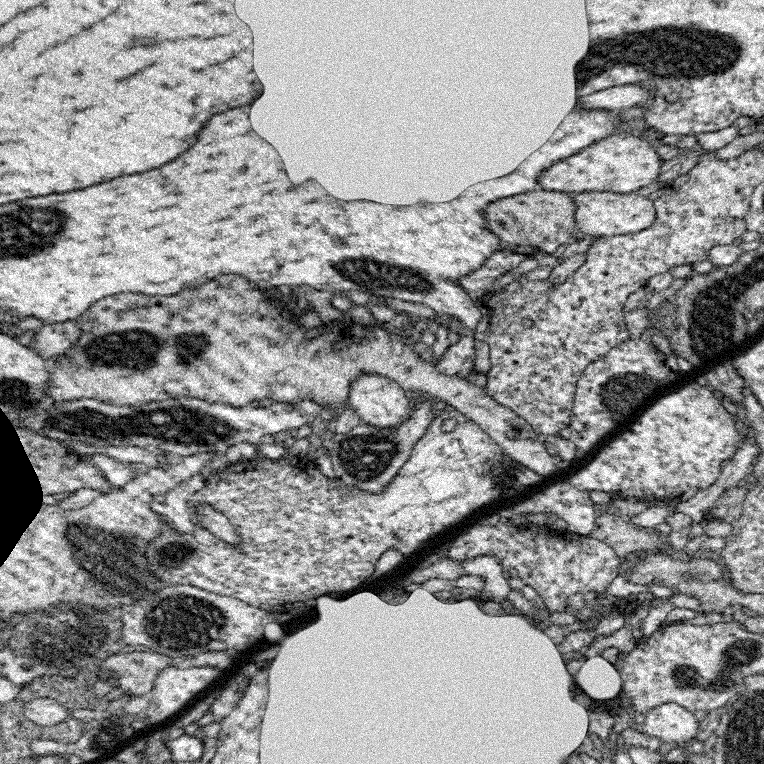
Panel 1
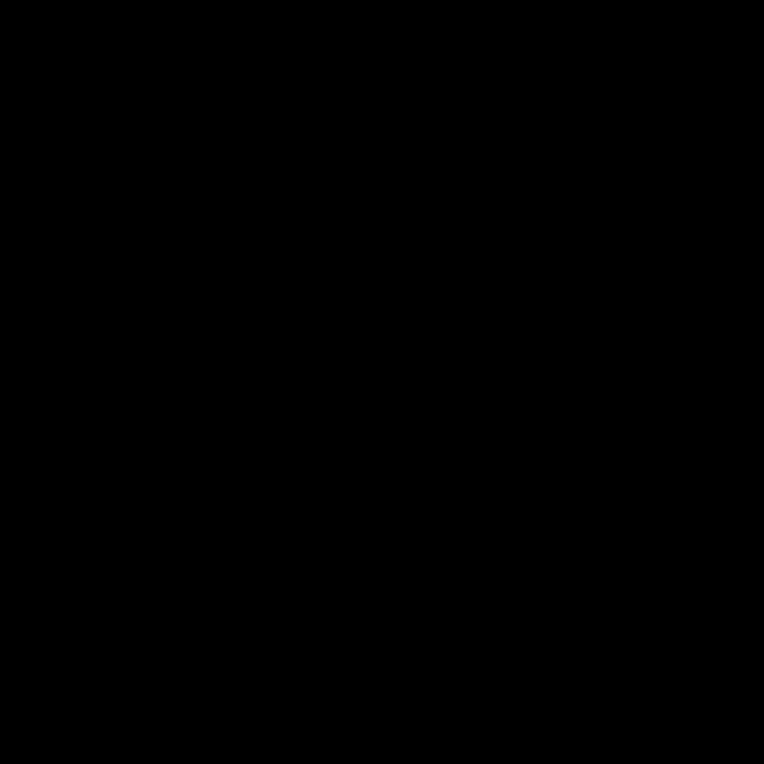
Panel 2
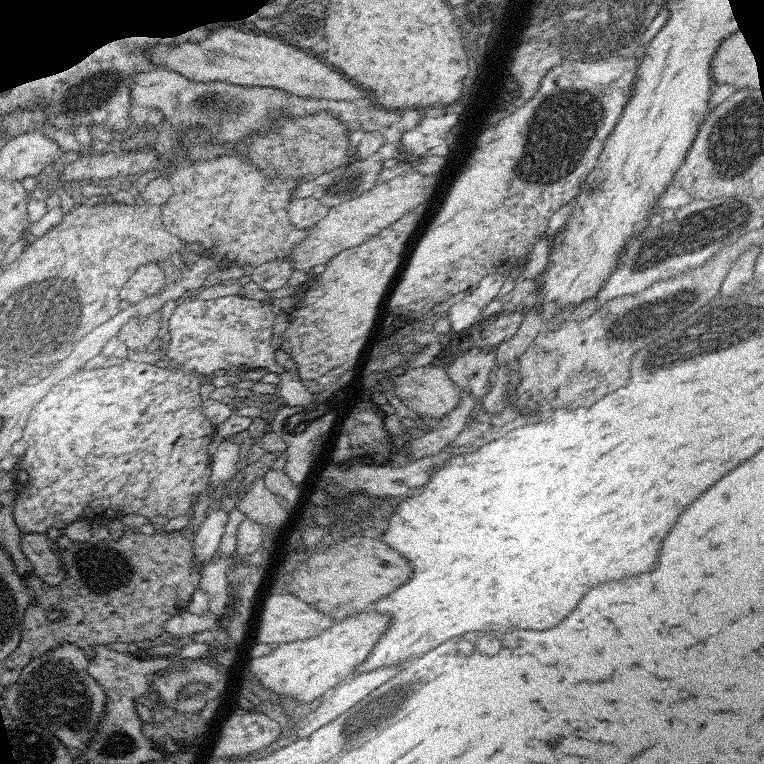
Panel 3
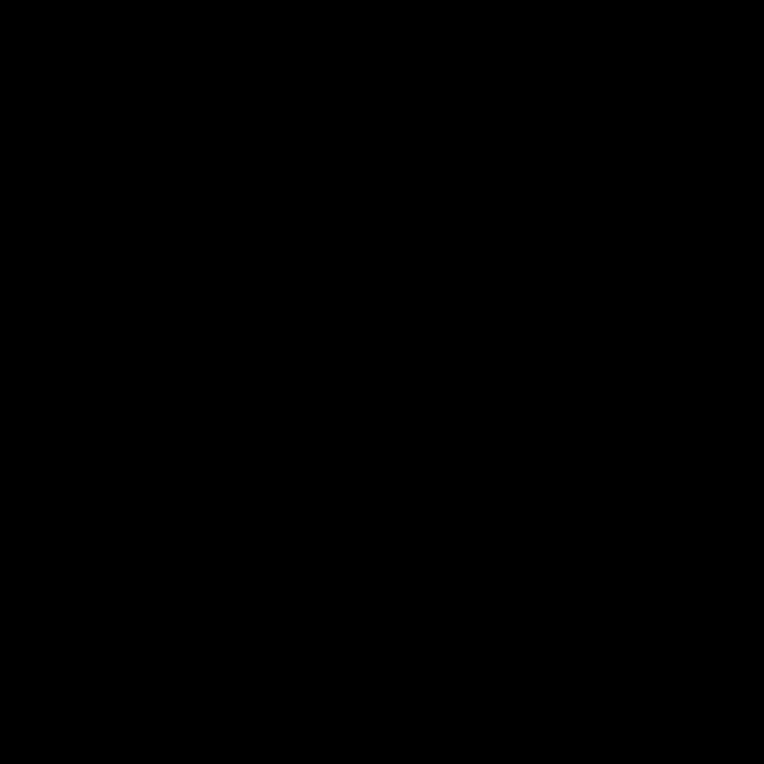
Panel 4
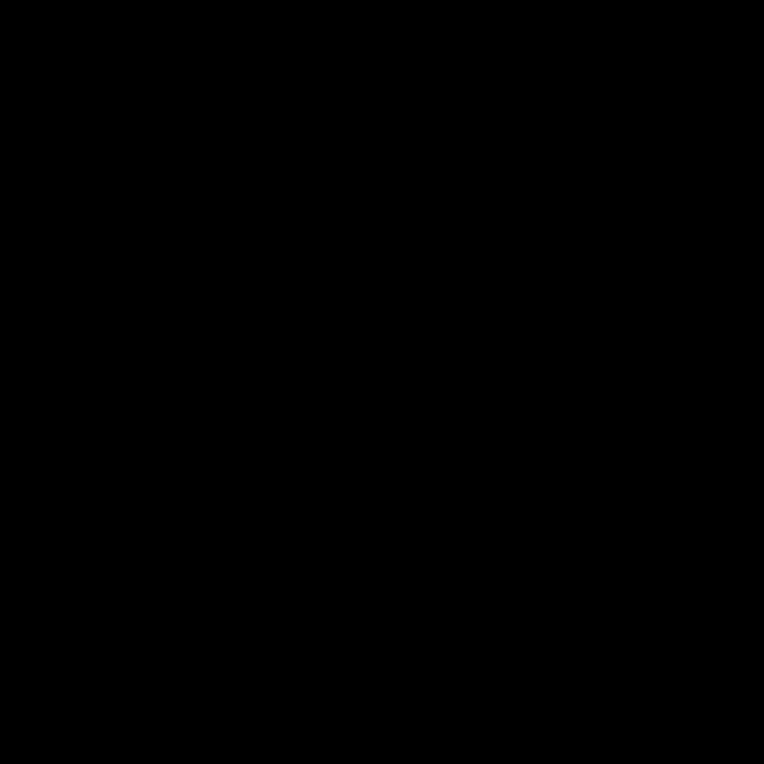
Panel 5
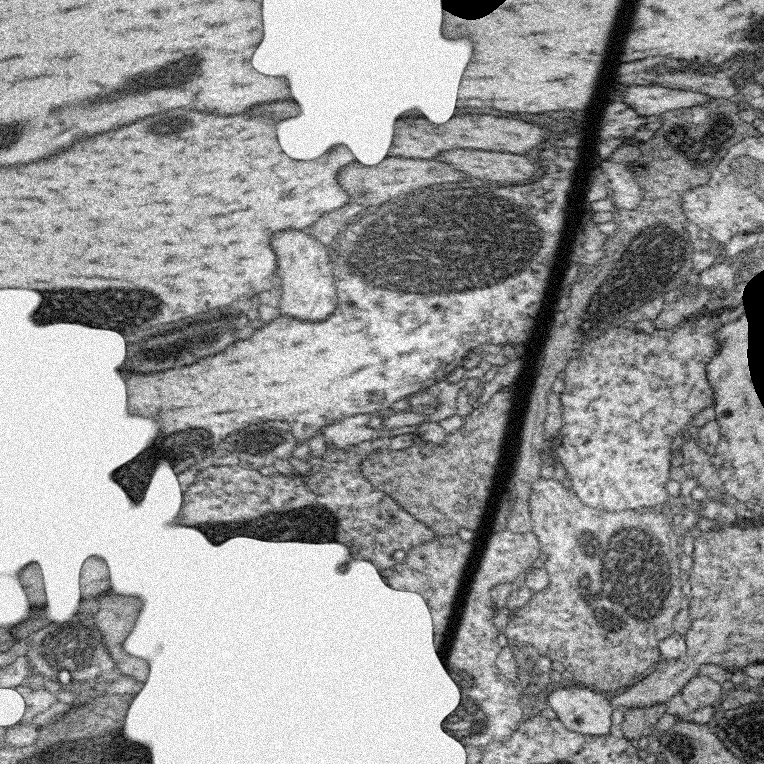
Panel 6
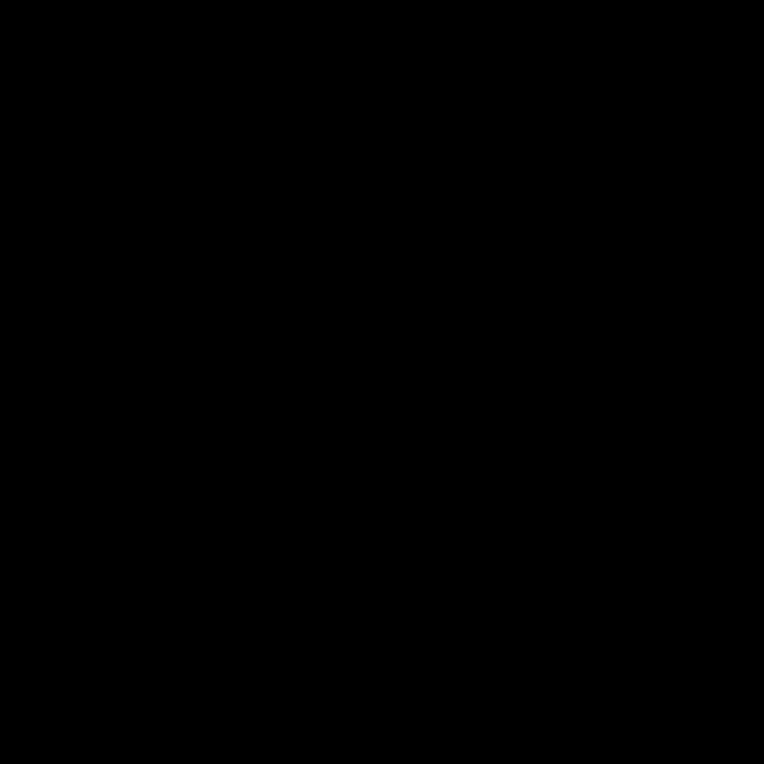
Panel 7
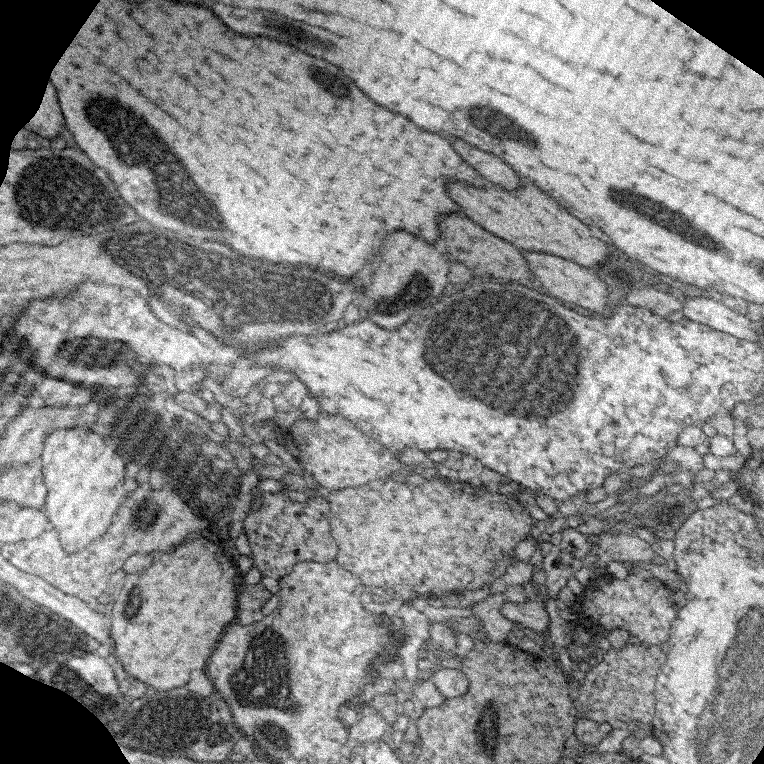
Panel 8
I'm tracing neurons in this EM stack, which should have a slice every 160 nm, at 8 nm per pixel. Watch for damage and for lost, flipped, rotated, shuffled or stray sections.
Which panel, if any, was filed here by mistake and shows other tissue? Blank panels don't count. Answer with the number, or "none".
none

